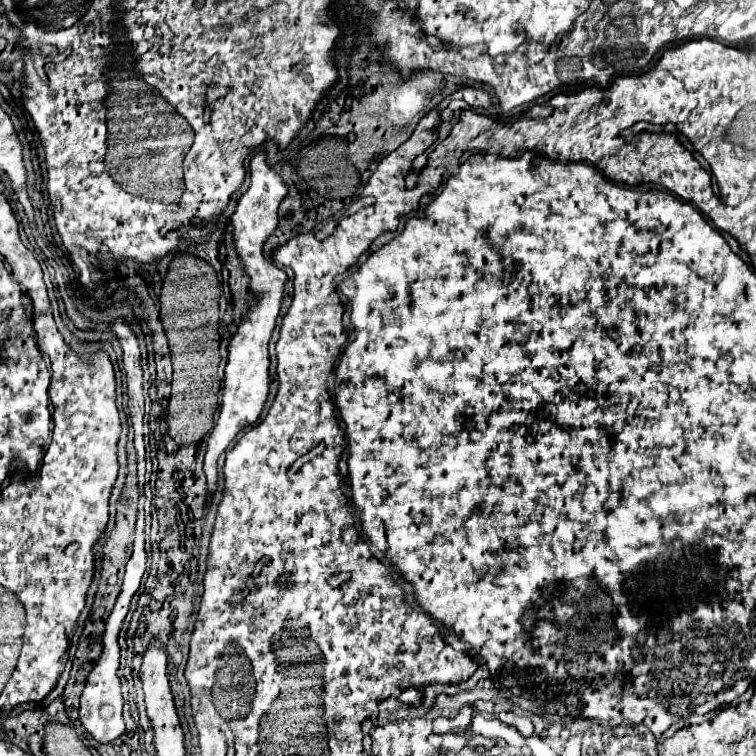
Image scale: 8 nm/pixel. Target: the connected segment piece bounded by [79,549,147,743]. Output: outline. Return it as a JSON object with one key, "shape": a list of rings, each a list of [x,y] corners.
{"shape":[[[133,549],[131,559],[127,561],[127,571],[125,571],[125,579],[123,579],[123,589],[117,597],[117,603],[113,607],[113,613],[105,625],[105,635],[103,635],[103,655],[99,657],[95,669],[89,673],[83,695],[81,695],[81,707],[79,707],[79,721],[81,725],[91,733],[93,739],[97,739],[99,743],[111,743],[115,739],[119,739],[125,733],[125,723],[123,723],[123,699],[121,699],[121,683],[117,677],[117,667],[119,667],[119,631],[121,631],[121,623],[129,611],[129,603],[131,597],[135,595],[135,591],[139,589],[141,577],[145,573],[145,561],[147,561],[147,553],[145,549]]]}

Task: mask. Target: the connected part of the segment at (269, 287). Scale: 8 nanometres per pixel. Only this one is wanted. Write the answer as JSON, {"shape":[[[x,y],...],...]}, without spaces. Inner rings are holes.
{"shape":[[[257,153],[251,159],[249,169],[251,169],[251,187],[239,199],[237,211],[231,217],[231,223],[233,223],[235,247],[237,247],[241,263],[245,265],[247,275],[251,277],[251,293],[257,297],[257,301],[251,305],[249,317],[239,325],[239,329],[233,335],[231,345],[229,345],[229,361],[225,367],[221,411],[219,411],[215,429],[211,431],[211,437],[207,441],[207,453],[205,453],[205,475],[207,475],[207,493],[209,493],[207,503],[217,489],[217,459],[219,459],[219,455],[229,447],[229,443],[237,437],[239,431],[243,431],[245,427],[253,425],[259,419],[259,415],[265,407],[267,391],[269,391],[267,345],[269,345],[271,333],[275,329],[275,319],[279,315],[283,287],[287,281],[285,271],[263,257],[263,243],[269,239],[269,235],[277,227],[277,207],[283,201],[283,197],[287,195],[287,187],[285,187],[281,175],[267,165],[265,153]]]}

